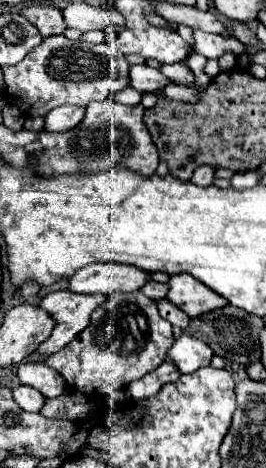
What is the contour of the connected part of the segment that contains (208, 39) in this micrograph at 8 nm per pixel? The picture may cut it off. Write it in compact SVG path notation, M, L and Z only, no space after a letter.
M195 29L193 35L195 35L195 51L207 59L219 59L225 53L243 55L247 51L247 47L233 37L219 37L213 33L203 33L199 29Z

